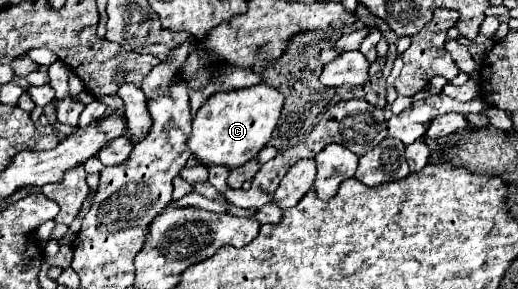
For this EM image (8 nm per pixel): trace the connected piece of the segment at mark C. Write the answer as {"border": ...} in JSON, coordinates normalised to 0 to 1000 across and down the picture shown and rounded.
{"border":[[[504,287],[477,308],[415,322],[396,349],[373,412],[373,453],[361,481],[369,536],[396,578],[431,571],[438,585],[465,578],[469,564],[496,543],[496,529],[515,502],[535,412],[542,398],[546,329]]]}

